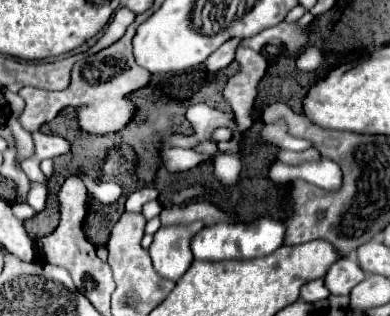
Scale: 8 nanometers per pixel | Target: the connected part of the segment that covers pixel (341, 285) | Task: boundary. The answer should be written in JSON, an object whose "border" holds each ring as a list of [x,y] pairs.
{"border":[[[337,259],[325,273],[323,281],[331,295],[349,295],[351,289],[365,279],[363,269],[357,265],[355,259]]]}

